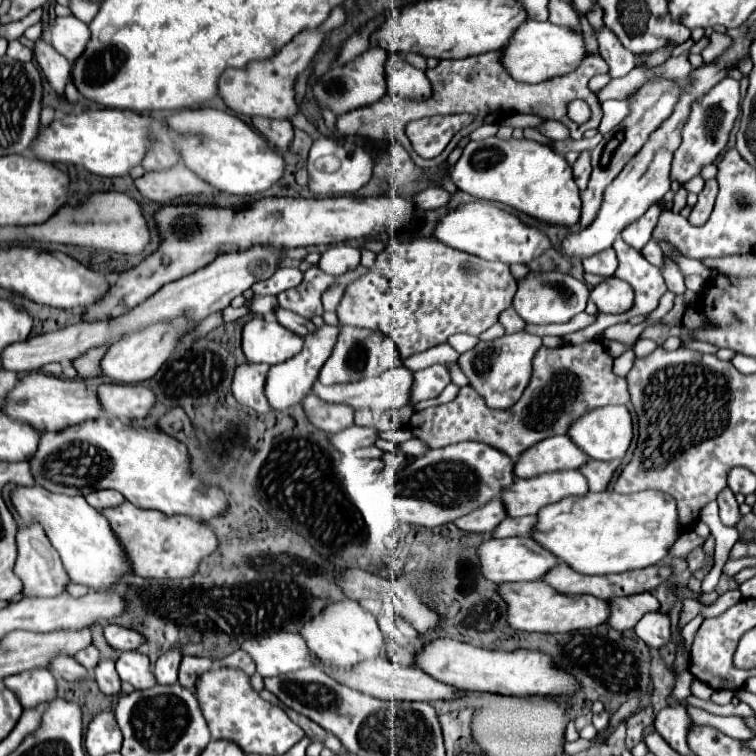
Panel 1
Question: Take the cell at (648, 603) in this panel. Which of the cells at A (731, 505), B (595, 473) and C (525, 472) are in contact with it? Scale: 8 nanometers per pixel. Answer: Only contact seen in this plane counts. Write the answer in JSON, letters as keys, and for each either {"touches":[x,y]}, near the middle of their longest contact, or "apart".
{"A":"apart","B":"apart","C":"apart"}

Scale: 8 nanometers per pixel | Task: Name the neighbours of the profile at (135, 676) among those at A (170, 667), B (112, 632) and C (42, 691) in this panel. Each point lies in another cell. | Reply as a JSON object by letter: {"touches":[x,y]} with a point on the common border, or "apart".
{"A":{"touches":[153,674]},"B":{"touches":[128,650]},"C":"apart"}

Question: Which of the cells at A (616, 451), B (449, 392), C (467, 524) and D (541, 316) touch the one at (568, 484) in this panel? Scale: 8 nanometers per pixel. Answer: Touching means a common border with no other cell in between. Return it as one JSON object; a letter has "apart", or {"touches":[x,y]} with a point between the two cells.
{"A":"apart","B":"apart","C":{"touches":[504,505]},"D":"apart"}

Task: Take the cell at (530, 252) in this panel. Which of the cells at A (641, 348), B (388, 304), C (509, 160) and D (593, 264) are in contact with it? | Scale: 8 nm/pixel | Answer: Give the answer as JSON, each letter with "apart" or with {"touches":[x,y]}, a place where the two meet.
{"A":"apart","B":{"touches":[470,252]},"C":{"touches":[487,201]},"D":"apart"}

